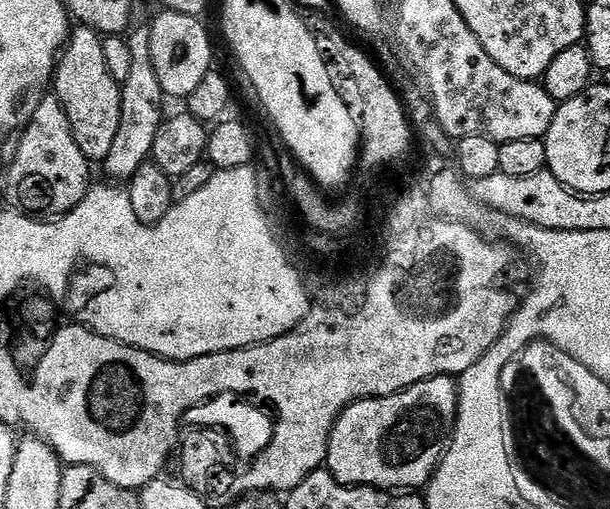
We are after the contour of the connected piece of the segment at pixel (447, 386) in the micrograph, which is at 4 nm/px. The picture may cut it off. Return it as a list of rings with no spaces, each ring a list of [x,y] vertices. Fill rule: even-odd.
[[[443,374],[385,398],[353,402],[340,413],[328,437],[326,468],[343,486],[376,486],[389,492],[427,487],[452,440],[459,399],[457,379]]]

